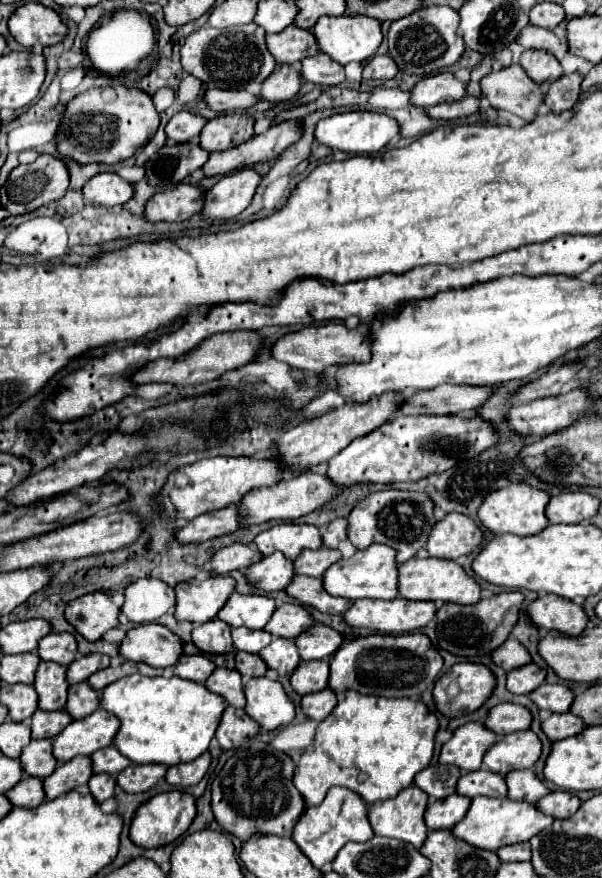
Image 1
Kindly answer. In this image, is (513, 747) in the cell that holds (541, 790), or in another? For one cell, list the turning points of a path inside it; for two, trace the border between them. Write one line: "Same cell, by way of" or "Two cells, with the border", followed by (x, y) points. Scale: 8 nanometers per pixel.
Two cells, with the border (504, 777), (506, 777), (506, 774), (508, 774), (508, 772), (514, 770), (532, 769)

